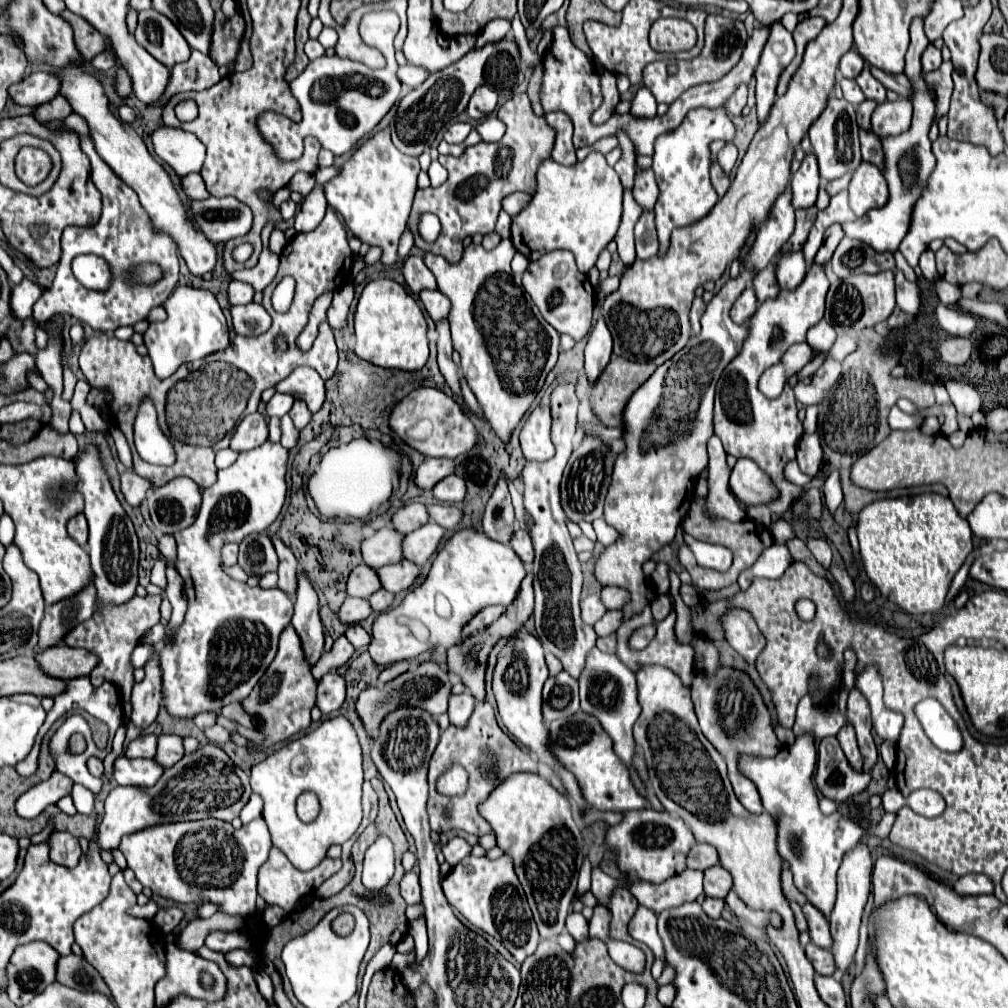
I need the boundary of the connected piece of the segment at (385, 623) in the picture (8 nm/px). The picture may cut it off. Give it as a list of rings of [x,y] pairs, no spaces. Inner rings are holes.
[[[465,528],[465,530],[455,532],[449,540],[445,540],[443,548],[437,552],[427,578],[417,588],[411,588],[399,606],[389,608],[375,618],[371,644],[369,644],[371,658],[381,666],[389,666],[393,662],[419,658],[421,654],[435,652],[435,650],[447,652],[451,646],[461,644],[461,630],[477,612],[481,612],[483,608],[491,604],[509,606],[513,602],[513,596],[517,596],[517,588],[523,578],[525,578],[525,568],[509,546],[487,538],[481,530]],[[415,628],[427,628],[429,638],[423,640],[421,636],[417,636]]]

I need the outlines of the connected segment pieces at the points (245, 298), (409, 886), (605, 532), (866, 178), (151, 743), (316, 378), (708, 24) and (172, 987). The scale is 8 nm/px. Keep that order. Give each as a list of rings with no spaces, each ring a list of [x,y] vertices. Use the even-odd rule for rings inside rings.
[[[233,280],[227,288],[227,300],[231,306],[237,306],[237,304],[249,304],[253,300],[253,288],[245,282],[237,282]]]
[[[405,872],[401,878],[401,896],[407,904],[421,904],[421,888],[419,888],[419,878],[417,874]]]
[[[593,520],[593,528],[597,534],[597,542],[601,542],[603,546],[609,546],[617,540],[617,530],[605,524],[605,520]]]
[[[861,160],[849,182],[849,204],[853,212],[857,216],[863,216],[871,208],[885,206],[887,198],[887,182],[881,170],[875,164]]]
[[[141,734],[133,742],[127,744],[125,756],[127,758],[153,758],[153,752],[157,748],[157,736],[153,734]]]
[[[301,366],[295,368],[289,378],[275,384],[275,392],[291,394],[293,398],[303,400],[311,412],[317,412],[325,400],[325,382],[313,368]]]
[[[709,14],[707,20],[705,20],[705,46],[701,50],[701,54],[695,56],[693,60],[677,60],[675,62],[677,64],[675,74],[667,72],[669,62],[651,62],[651,64],[647,64],[645,70],[643,70],[643,84],[653,92],[657,102],[671,104],[685,90],[689,90],[689,88],[693,88],[697,84],[721,80],[739,62],[747,38],[749,36],[745,32],[743,22],[733,20],[733,18],[723,18],[723,16],[717,16],[717,14]]]
[[[167,944],[165,946],[165,976],[157,982],[155,986],[155,1002],[157,1006],[165,1006],[169,1004],[177,994],[189,994],[193,998],[205,998],[205,1000],[219,1000],[225,996],[225,988],[227,988],[227,982],[225,982],[225,976],[223,972],[217,968],[217,964],[209,962],[209,960],[203,960],[199,956],[195,956],[193,952],[187,952],[187,950],[179,950],[175,944]],[[207,972],[213,976],[213,986],[211,988],[205,988],[201,984],[201,974]]]

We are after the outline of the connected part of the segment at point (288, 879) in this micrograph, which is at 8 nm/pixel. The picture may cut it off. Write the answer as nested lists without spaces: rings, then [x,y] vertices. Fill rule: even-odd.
[[[273,846],[271,852],[269,852],[267,862],[259,868],[259,886],[257,888],[259,888],[259,894],[263,896],[263,900],[267,904],[275,904],[275,906],[281,906],[285,912],[291,912],[299,904],[299,900],[313,894],[327,878],[331,878],[335,872],[339,872],[341,865],[340,858],[331,859],[326,857],[319,866],[315,866],[315,868],[311,868],[307,872],[301,872],[287,860],[287,856],[279,848]]]

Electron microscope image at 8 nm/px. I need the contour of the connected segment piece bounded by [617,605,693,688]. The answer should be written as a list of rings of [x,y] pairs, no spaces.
[[[646,606],[643,611],[639,614],[635,614],[637,617],[631,617],[629,620],[624,621],[617,630],[617,636],[619,636],[619,648],[617,648],[617,656],[623,664],[627,664],[633,672],[643,666],[643,664],[661,664],[661,666],[667,666],[671,668],[681,680],[683,680],[683,686],[691,686],[691,680],[693,680],[693,648],[689,644],[683,644],[677,640],[675,636],[675,622],[676,613],[672,611],[669,615],[661,622],[656,623],[656,634],[655,640],[649,642],[647,648],[643,650],[633,650],[629,648],[629,638],[631,634],[636,630],[636,627],[642,627],[654,622],[651,607]]]

